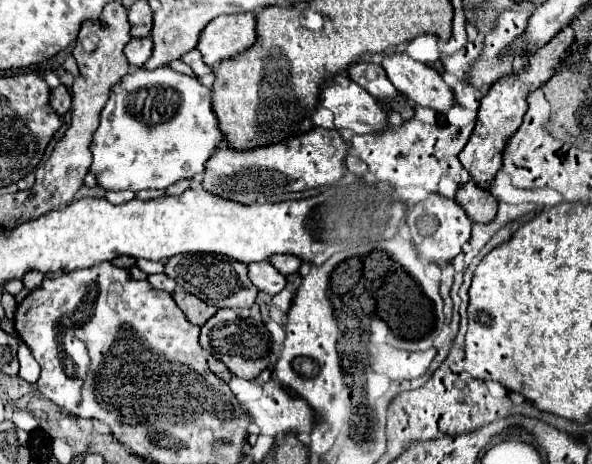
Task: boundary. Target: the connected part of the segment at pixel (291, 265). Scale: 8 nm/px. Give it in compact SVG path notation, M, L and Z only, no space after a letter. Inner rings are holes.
M274 254L270 260L268 260L278 272L282 272L284 276L288 274L294 274L298 270L298 266L302 264L300 258L294 258L292 254Z

